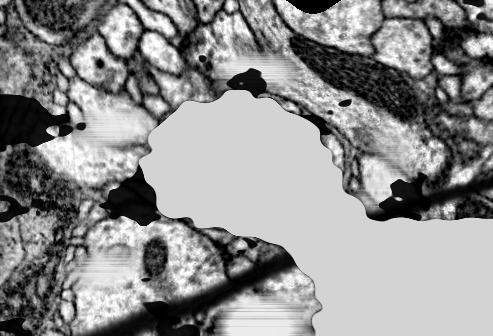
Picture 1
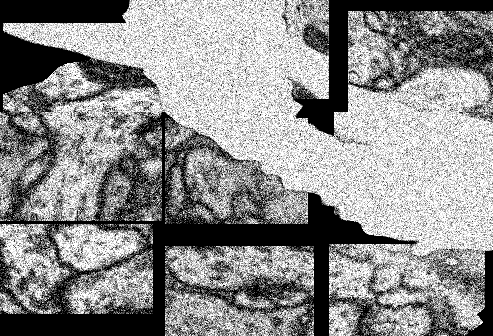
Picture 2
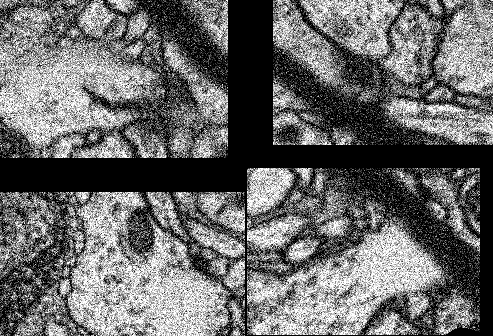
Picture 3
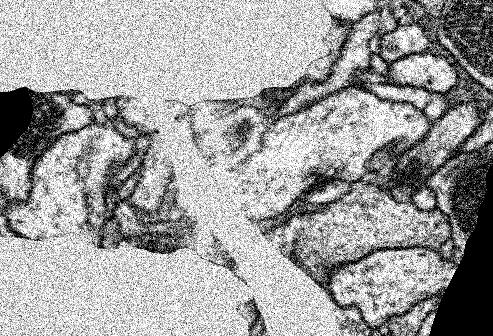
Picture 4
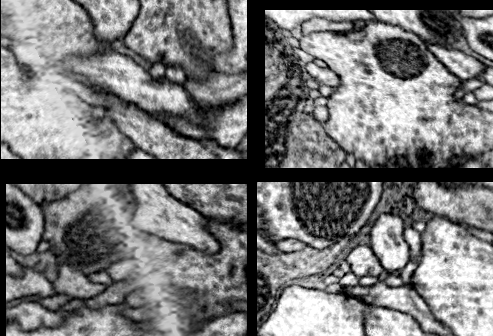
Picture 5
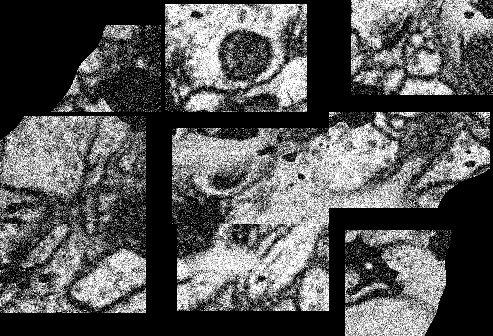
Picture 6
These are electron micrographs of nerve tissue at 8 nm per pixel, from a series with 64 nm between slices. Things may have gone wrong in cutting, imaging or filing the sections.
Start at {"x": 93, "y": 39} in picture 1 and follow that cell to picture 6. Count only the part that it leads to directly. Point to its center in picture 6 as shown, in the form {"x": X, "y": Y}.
{"x": 426, "y": 65}

